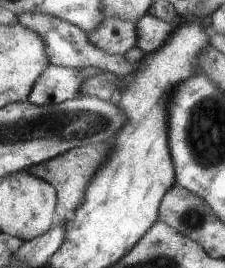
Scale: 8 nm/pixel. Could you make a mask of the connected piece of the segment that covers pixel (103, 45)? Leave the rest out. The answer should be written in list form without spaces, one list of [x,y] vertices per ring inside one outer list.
[[[119,17],[105,18],[95,30],[87,33],[97,48],[112,55],[124,55],[138,41],[138,21]]]

